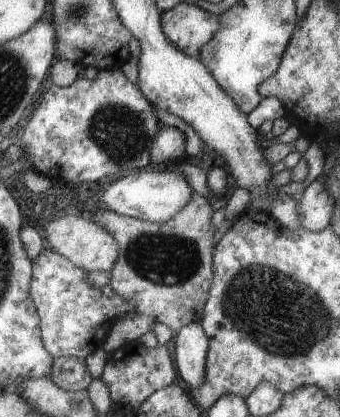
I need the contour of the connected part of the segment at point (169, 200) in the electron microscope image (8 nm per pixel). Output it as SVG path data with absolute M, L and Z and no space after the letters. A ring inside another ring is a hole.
M133 170L120 180L104 186L103 194L98 200L101 210L111 210L125 217L141 218L158 224L171 220L181 208L185 208L191 200L191 186L181 172L153 172L153 170Z

